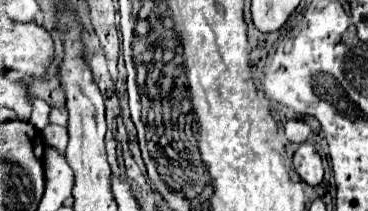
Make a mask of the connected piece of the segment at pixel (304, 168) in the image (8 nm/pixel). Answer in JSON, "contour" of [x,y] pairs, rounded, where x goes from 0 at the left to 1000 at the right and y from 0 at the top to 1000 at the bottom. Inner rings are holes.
{"contour":[[[818,682],[796,739],[796,787],[802,815],[818,834],[823,863],[834,863],[840,882],[861,882],[878,853],[878,777],[872,777],[872,739],[861,730],[861,711],[851,701],[851,682]]]}

